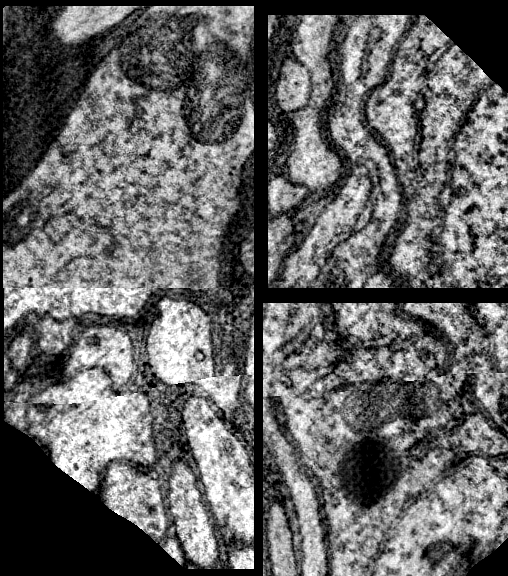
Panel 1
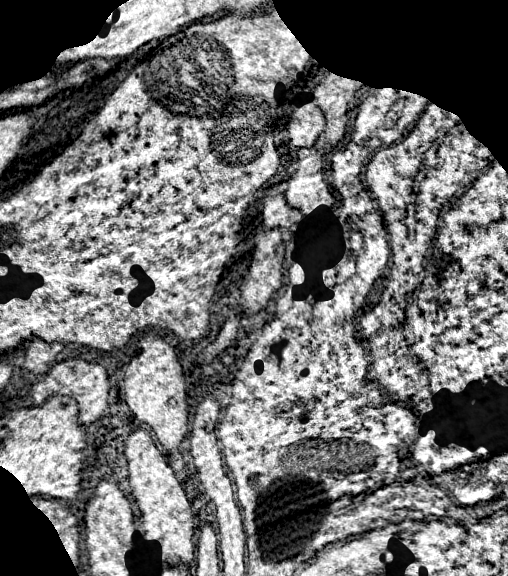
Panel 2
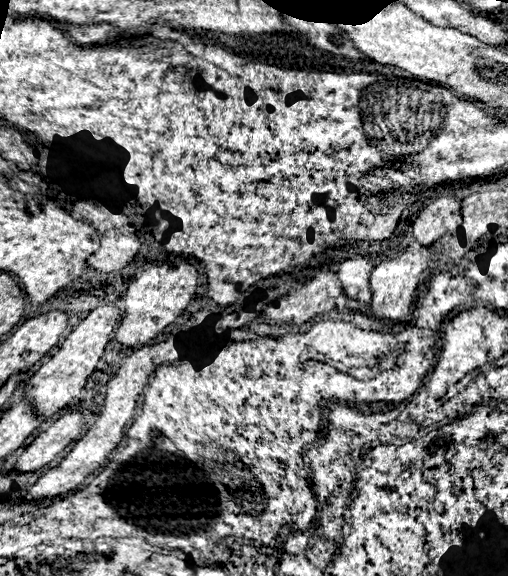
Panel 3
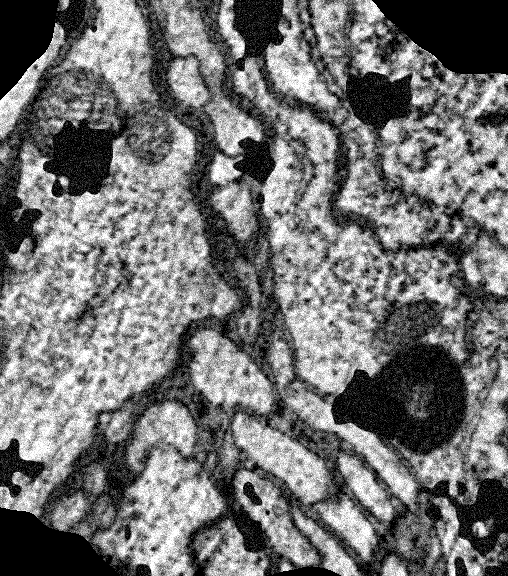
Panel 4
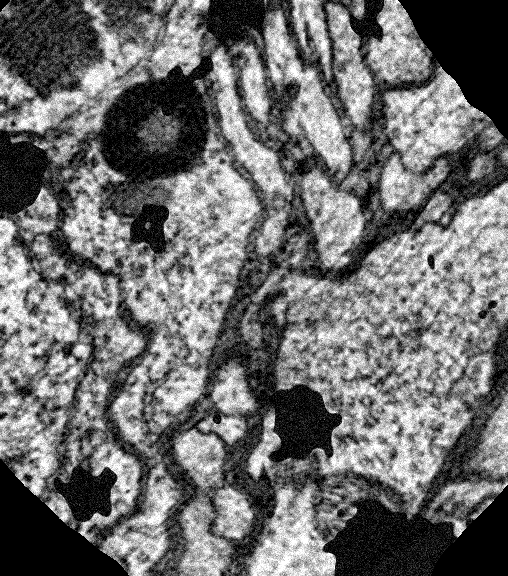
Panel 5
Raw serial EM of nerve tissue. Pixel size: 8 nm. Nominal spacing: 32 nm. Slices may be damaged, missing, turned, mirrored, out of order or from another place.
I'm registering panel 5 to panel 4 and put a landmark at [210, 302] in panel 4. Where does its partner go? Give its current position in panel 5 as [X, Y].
[311, 290]

